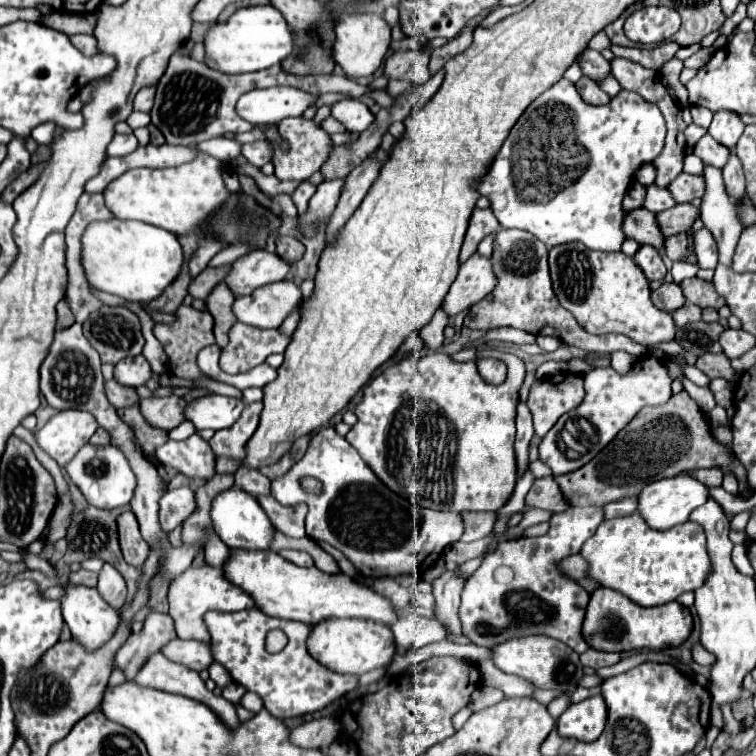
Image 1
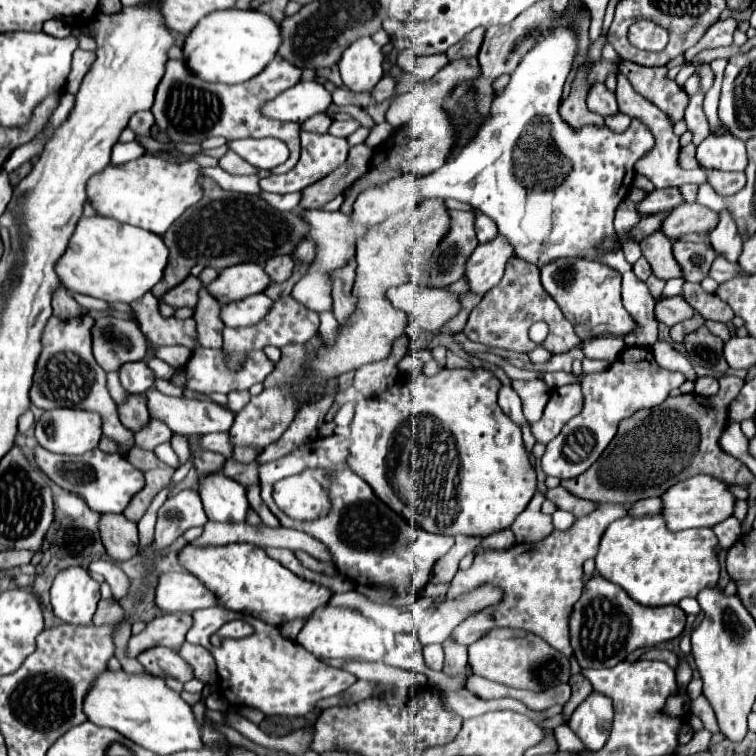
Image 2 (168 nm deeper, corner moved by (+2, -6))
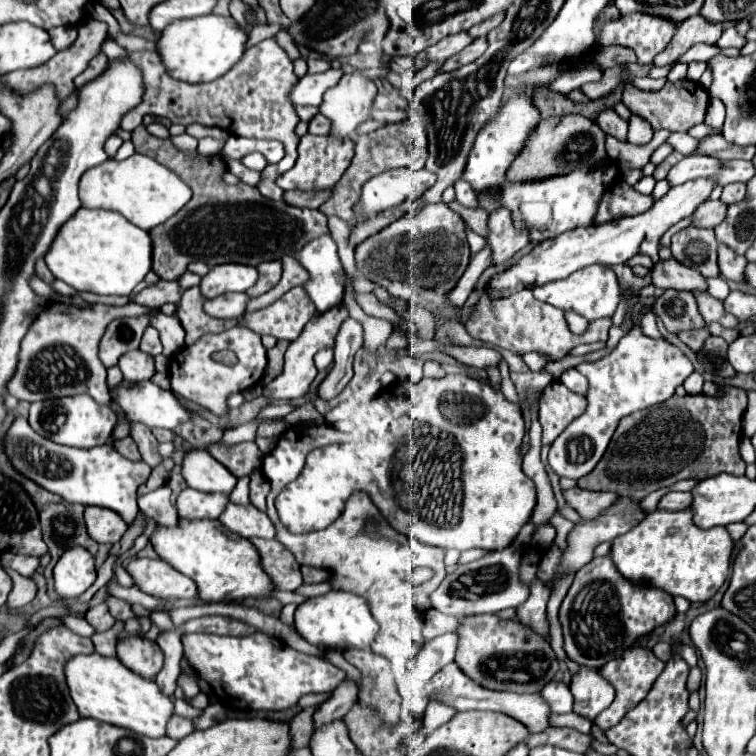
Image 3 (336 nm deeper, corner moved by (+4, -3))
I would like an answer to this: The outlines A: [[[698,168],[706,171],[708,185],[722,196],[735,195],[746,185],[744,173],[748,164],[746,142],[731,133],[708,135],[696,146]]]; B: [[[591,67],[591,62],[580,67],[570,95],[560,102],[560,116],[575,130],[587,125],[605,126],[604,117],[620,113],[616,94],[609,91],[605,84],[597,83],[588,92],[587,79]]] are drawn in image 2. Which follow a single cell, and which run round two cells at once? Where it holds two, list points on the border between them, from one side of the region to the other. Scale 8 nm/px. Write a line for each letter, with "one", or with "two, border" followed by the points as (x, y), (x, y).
A: two, border (706, 171), (708, 169), (718, 169), (743, 172)
B: two, border (588, 92), (585, 100), (586, 105), (603, 118)

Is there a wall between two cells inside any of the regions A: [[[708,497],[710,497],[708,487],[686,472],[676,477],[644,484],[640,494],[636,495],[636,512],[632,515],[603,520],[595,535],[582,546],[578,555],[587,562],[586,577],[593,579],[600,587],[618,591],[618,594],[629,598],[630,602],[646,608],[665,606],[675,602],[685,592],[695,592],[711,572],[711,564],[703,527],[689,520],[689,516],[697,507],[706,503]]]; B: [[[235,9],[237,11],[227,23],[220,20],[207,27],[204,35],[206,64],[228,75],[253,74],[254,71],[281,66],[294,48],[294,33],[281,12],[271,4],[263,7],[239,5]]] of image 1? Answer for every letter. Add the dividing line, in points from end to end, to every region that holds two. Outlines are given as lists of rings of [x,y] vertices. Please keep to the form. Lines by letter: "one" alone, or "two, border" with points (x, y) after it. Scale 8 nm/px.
A: two, border (635, 512), (651, 527), (657, 529), (665, 529), (688, 520)
B: one

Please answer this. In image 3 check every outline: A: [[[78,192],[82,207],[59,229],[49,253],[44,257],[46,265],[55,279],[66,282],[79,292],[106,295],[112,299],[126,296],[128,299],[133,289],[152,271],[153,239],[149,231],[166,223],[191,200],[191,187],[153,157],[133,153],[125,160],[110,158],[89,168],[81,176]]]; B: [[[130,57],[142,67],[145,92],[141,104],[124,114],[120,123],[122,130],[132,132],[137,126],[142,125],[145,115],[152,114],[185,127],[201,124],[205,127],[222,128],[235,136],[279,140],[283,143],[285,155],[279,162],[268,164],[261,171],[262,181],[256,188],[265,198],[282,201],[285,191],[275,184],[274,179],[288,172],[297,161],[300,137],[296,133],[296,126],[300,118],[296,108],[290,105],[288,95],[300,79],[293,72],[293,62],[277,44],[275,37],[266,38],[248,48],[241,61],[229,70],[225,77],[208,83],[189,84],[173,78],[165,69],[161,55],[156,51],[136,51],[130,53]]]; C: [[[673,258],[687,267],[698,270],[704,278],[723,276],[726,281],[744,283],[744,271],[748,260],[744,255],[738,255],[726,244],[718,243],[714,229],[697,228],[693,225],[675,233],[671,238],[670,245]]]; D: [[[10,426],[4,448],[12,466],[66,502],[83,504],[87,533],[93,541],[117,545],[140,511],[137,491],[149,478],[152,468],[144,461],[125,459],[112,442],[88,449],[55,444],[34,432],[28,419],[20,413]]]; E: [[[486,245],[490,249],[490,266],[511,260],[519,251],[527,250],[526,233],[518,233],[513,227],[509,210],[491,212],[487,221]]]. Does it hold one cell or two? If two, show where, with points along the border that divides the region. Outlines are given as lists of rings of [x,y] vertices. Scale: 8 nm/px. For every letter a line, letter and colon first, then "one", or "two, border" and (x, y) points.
A: two, border (81, 207), (116, 211), (134, 225), (148, 231)
B: one
C: two, border (718, 243), (717, 267), (720, 272)
D: two, border (85, 507), (88, 504), (112, 509), (128, 524)
E: one

